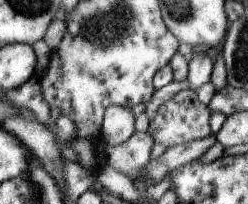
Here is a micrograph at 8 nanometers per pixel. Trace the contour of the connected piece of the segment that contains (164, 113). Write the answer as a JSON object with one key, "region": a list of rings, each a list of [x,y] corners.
{"region":[[[188,88],[158,108],[147,132],[156,143],[174,147],[208,137],[210,117],[208,106],[199,101],[195,90]]]}

